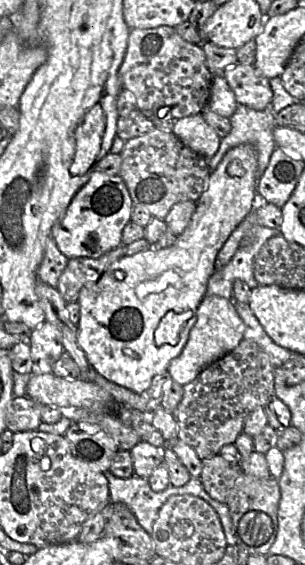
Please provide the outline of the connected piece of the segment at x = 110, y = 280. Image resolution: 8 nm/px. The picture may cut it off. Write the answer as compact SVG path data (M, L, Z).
M243 143L228 150L217 168L211 172L208 185L196 202L196 210L190 224L183 233L178 236L176 242L172 246L167 248L151 247L134 255L123 255L115 262L111 263L97 281L87 283L81 291L78 292L77 303L80 307L80 318L77 324L77 343L84 351L88 362L97 371L97 373L110 382L125 387L137 394L142 394L149 388L153 377L156 374L167 371L169 362L182 352L188 340L190 330L197 320L199 304L207 293L208 281L215 272L215 259L218 252L235 228L242 222L249 212L254 209L254 200L257 192L257 168L258 152L254 145Z

